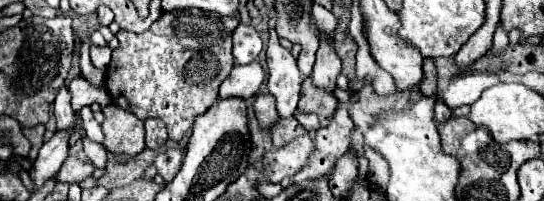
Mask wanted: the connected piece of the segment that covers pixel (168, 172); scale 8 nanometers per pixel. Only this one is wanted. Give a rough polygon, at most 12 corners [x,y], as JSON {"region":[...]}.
{"region":[[168,149],[154,161],[158,173],[170,183],[180,171],[184,151]]}

